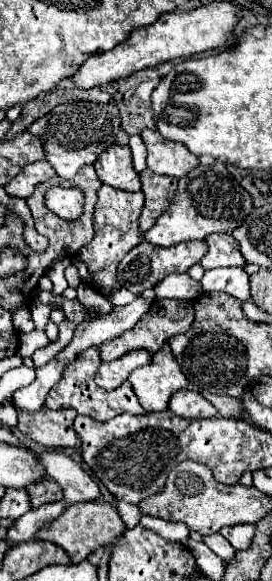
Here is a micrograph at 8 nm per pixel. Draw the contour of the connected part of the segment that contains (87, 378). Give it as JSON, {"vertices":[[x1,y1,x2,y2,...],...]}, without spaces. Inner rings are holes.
{"vertices":[[89,347,87,351,83,351,81,355,77,355,73,361,69,361,63,369,63,377,59,379,57,385,53,385,53,389,49,391,47,399,45,399,45,407,49,409,65,409,65,407,73,407,77,413,93,417,97,421,107,421,119,413,131,413,131,415,141,415,145,413,145,409,141,407,133,387,129,381,125,381,121,387,113,389,113,391,105,391,101,387,97,387,95,383,95,371,101,365,101,357,99,357,99,347]]}

